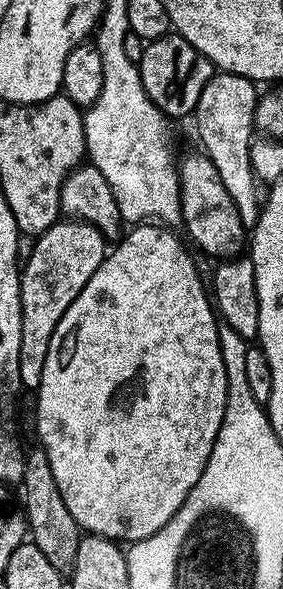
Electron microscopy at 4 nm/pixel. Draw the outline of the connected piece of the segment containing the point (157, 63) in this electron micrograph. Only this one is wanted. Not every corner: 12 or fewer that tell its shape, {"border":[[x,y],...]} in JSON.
{"border":[[176,33],[146,42],[143,89],[192,116],[213,62]]}

